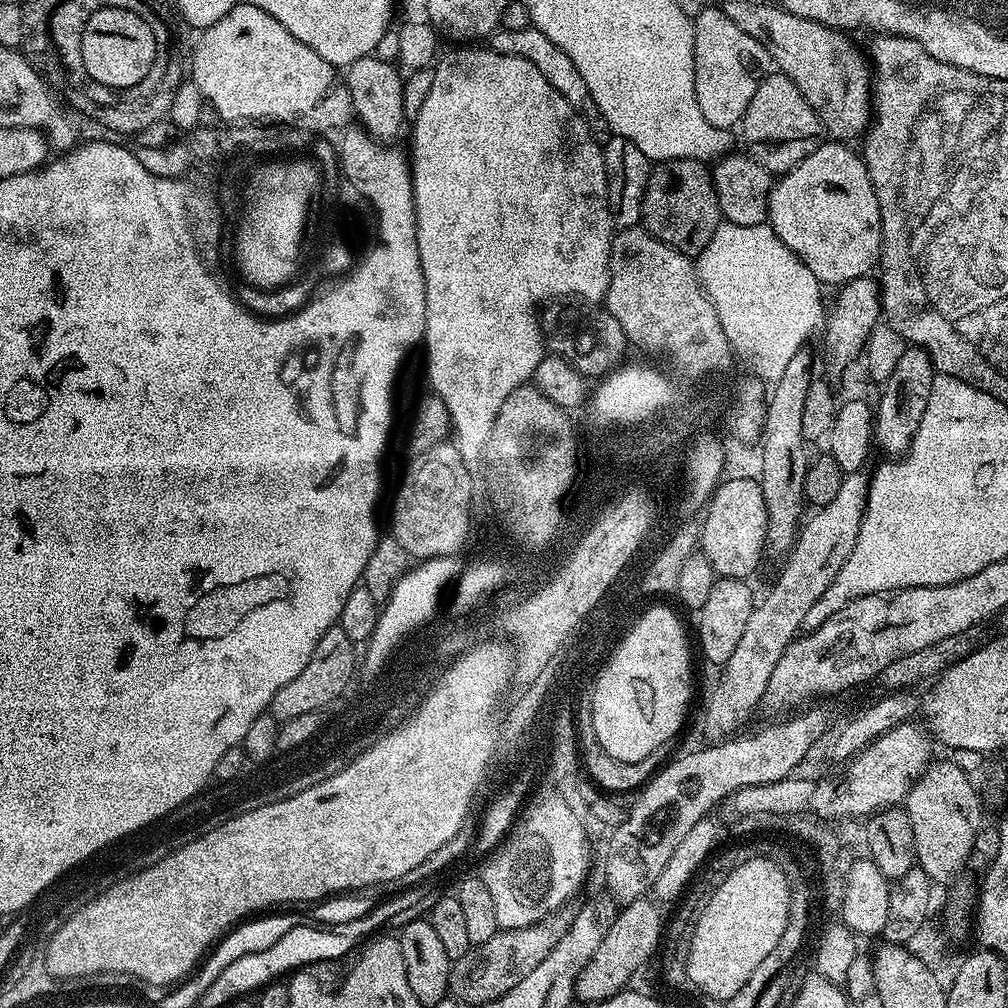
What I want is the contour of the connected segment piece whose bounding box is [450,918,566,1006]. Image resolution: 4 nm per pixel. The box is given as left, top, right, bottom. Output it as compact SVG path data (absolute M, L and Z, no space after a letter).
M556 919L532 924L529 928L505 928L496 932L490 942L472 947L468 955L458 958L452 964L451 995L465 1005L483 1006L486 1002L494 1002L502 998L502 994L514 990L514 986L518 986L518 982L522 982L522 978L526 978L526 974L530 974L530 970L534 970L534 966L538 966L538 962L542 962L542 958L546 958L550 950L554 950L566 927L565 921Z

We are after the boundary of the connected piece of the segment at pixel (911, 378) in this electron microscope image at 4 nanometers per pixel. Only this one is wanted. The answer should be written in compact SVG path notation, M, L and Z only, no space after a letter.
M908 346L901 351L894 370L883 381L884 393L880 396L880 405L877 403L874 408L874 440L878 448L889 452L889 457L899 458L907 453L922 422L922 414L926 414L926 402L930 402L930 386L937 374L927 350L919 346Z

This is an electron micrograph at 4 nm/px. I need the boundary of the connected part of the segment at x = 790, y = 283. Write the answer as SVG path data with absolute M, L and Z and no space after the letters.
M727 222L720 223L710 242L702 250L703 263L699 269L700 287L710 298L716 311L718 322L726 334L731 351L736 352L753 368L755 375L765 382L780 379L786 368L786 362L801 351L804 339L821 331L826 319L825 305L820 305L822 285L810 270L793 252L788 249L769 228L767 223L758 226L738 226Z

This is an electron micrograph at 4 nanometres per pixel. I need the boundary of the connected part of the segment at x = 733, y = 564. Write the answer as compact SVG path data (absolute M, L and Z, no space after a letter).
M744 476L725 481L725 484L715 485L706 504L708 513L704 516L704 529L702 526L698 532L699 547L717 577L748 580L759 566L760 556L765 555L766 502L755 479Z

